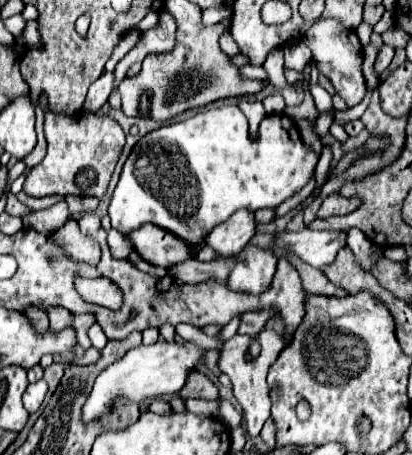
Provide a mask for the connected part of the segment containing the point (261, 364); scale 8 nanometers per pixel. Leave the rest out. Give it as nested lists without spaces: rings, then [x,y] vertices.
[[[265,328],[265,330],[259,334],[257,340],[261,342],[261,348],[263,348],[263,350],[261,350],[261,354],[259,354],[255,360],[245,362],[245,348],[249,346],[251,338],[237,334],[235,338],[231,338],[231,340],[225,342],[225,348],[221,350],[221,362],[219,362],[221,372],[225,372],[225,374],[229,376],[229,380],[231,380],[231,384],[233,384],[233,394],[235,394],[237,402],[239,402],[241,408],[243,408],[243,418],[245,418],[245,422],[247,422],[247,432],[249,432],[251,438],[257,438],[257,436],[259,436],[265,420],[269,418],[271,398],[269,398],[269,388],[267,388],[265,378],[267,378],[269,366],[277,360],[279,352],[285,348],[283,338],[281,338],[279,334],[275,334],[273,330],[269,330],[269,328]]]

